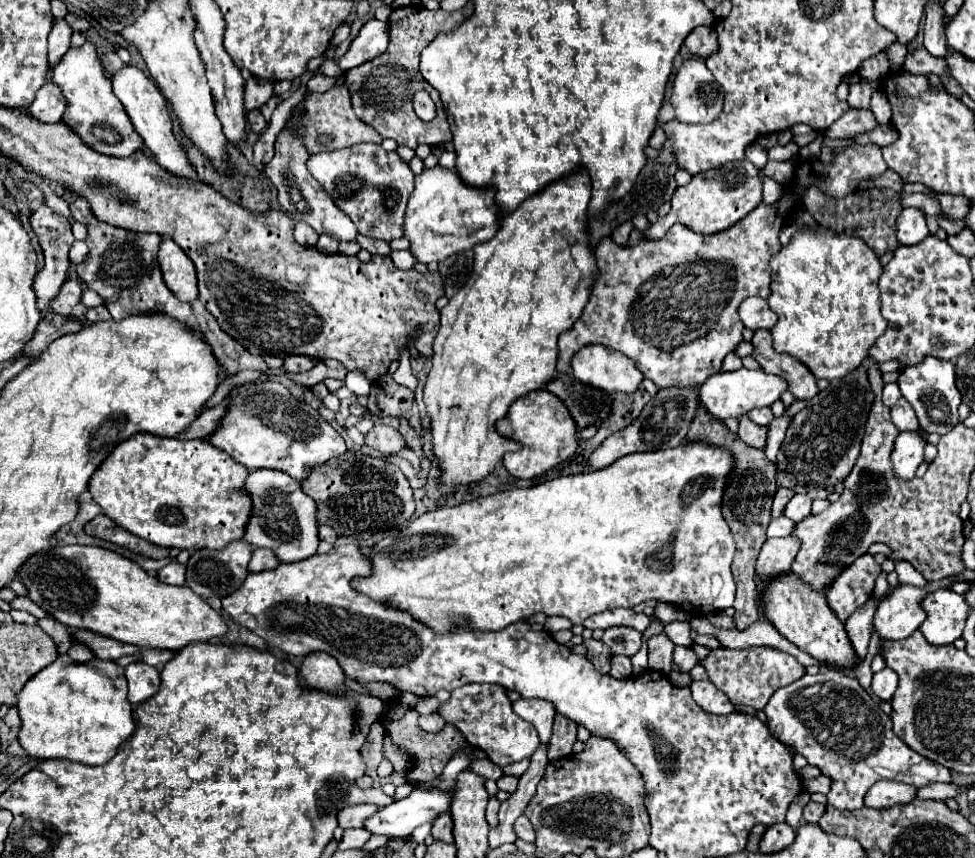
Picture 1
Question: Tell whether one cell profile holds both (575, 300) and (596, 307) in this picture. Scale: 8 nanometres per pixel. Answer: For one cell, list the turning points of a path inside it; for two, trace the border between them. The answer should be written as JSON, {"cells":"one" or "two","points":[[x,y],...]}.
{"cells":"two","points":[[559,336],[573,327],[573,324],[581,316],[583,308],[587,305],[591,288],[599,273],[597,266]]}

